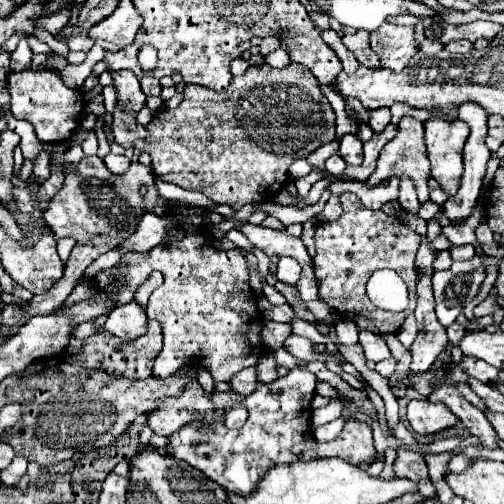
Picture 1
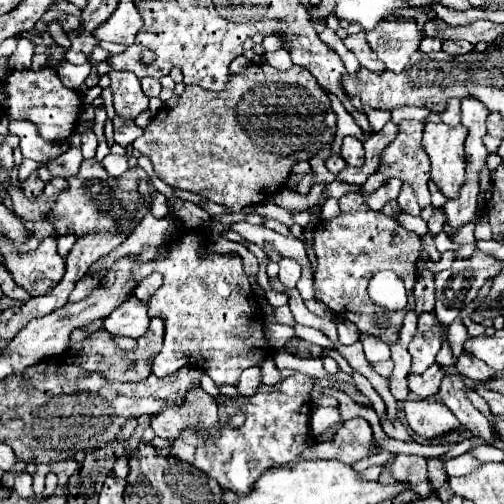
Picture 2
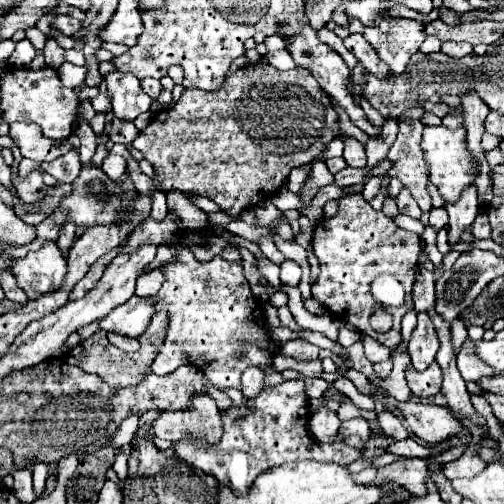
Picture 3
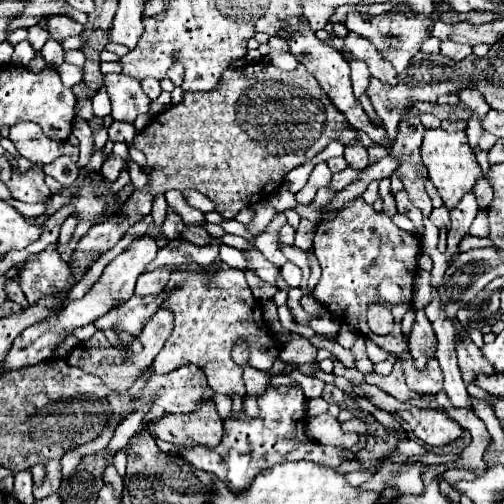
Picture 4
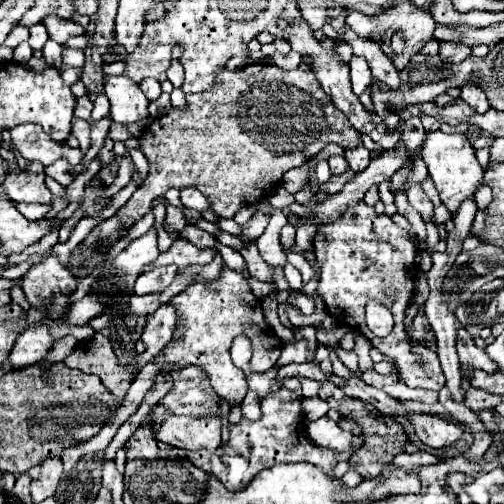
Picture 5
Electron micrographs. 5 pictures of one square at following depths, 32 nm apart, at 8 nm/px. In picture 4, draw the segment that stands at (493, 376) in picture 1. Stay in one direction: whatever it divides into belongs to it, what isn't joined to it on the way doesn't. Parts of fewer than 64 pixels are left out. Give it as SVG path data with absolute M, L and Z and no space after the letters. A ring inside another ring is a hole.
M464 336L464 340L458 344L456 352L458 352L458 366L460 366L466 386L472 380L476 380L478 374L488 374L488 376L494 374L494 368L490 366L490 362L486 362L486 358L480 354L478 346L468 336Z

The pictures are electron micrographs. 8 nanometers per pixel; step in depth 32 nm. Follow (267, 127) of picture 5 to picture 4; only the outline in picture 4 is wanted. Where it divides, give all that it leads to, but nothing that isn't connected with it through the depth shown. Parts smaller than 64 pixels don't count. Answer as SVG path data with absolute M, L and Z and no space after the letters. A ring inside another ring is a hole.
M262 62L246 64L244 68L226 70L226 72L222 74L220 88L214 88L214 90L210 90L210 92L184 92L184 98L182 98L180 104L176 104L176 106L172 106L170 110L166 110L166 112L154 116L152 122L148 124L148 128L144 128L144 130L134 138L134 146L146 154L148 166L152 168L152 172L150 172L150 176L148 176L148 178L150 178L150 190L148 190L148 192L134 192L134 194L128 198L128 202L124 204L124 212L122 212L122 214L126 216L126 221L129 224L124 224L124 220L114 218L112 222L106 222L106 224L94 224L94 226L88 230L88 234L76 244L76 250L72 252L72 258L70 258L70 272L72 272L72 274L70 274L70 278L72 278L74 282L78 282L78 280L88 272L88 268L90 268L104 252L108 252L112 246L116 246L116 244L122 240L122 236L128 232L128 228L141 221L144 216L148 216L148 214L150 214L150 208L152 208L152 200L154 200L156 194L164 194L164 192L168 192L168 190L172 190L172 188L176 188L176 190L198 190L198 192L202 192L204 196L208 196L208 198L216 204L216 212L220 212L224 218L234 218L234 216L236 216L242 208L246 208L248 204L252 206L252 204L260 202L260 200L262 200L262 192L268 194L268 196L270 196L272 192L276 192L278 186L284 182L284 176L286 176L292 168L310 162L310 160L312 160L312 144L314 144L316 140L326 140L326 142L330 142L330 140L340 140L342 144L352 142L352 140L356 138L356 134L352 134L352 132L344 134L344 132L342 132L342 122L344 122L342 114L334 108L334 104L328 100L328 96L324 94L324 90L318 86L316 78L314 78L302 64L300 64L296 70L292 70L292 72L284 72L284 70L280 70L280 68L272 66L272 64L262 64ZM330 126L336 128L336 130L340 130L340 132L338 132L338 134L328 134L326 130L328 130Z

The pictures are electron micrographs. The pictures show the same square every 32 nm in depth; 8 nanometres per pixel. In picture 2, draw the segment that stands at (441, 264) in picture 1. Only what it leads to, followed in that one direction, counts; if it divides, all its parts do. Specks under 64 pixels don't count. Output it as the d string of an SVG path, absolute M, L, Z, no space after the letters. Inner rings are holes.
M447 251L442 254L441 259L439 261L437 262L430 261L427 266L427 269L436 274L440 271L450 269L455 259L456 259L455 251Z

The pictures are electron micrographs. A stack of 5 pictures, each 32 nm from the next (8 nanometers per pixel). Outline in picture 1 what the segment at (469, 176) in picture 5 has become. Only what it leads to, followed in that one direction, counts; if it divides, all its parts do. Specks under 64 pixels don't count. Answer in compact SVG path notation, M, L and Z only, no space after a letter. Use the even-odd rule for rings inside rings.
M432 116L424 122L424 128L432 178L436 178L440 186L454 196L462 178L462 148L464 140L468 138L468 126L462 124L462 120L446 122L438 116Z

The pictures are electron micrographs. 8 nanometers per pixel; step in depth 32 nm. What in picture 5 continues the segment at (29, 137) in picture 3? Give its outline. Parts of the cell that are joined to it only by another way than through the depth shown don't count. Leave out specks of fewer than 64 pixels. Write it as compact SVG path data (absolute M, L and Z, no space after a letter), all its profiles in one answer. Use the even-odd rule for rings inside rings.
M20 124L10 130L12 142L18 148L18 152L30 160L30 162L42 162L44 166L52 164L58 158L68 158L70 164L78 164L82 160L80 148L70 148L66 142L56 144L48 138L48 134L42 132L40 126L34 124Z

